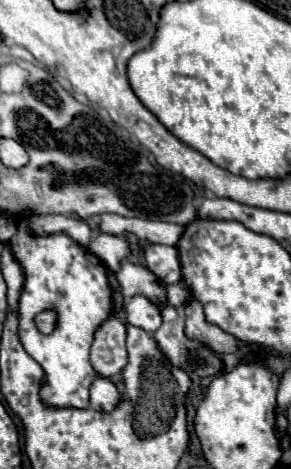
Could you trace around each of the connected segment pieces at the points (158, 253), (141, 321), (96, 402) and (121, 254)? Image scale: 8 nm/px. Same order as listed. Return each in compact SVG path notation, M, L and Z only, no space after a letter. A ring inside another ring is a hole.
M150 245L146 249L146 265L162 283L180 281L178 251L168 245Z
M142 295L132 297L124 307L126 307L126 321L136 327L142 327L148 333L156 331L162 325L162 317L160 317L158 307Z
M96 377L96 381L90 387L90 407L94 411L114 411L120 403L120 393L116 389L116 385L106 379L106 377Z
M100 233L92 239L92 243L88 245L88 249L100 257L114 273L120 269L122 261L126 261L132 253L130 249L130 241L122 235L108 235L108 233Z

